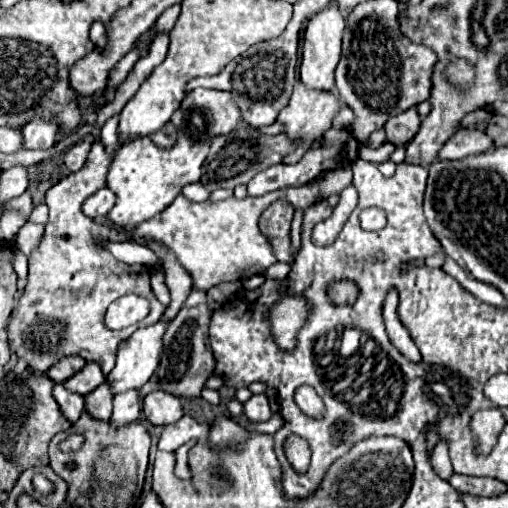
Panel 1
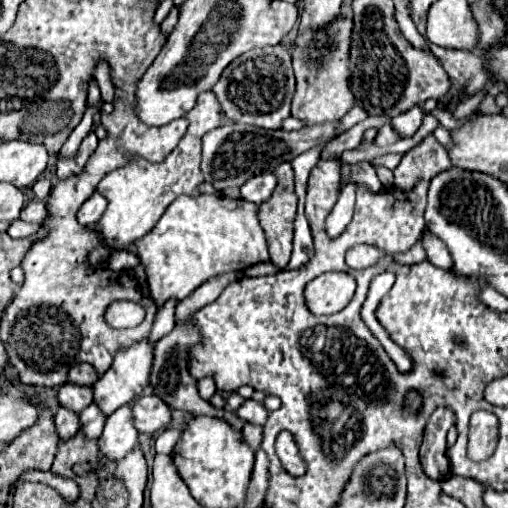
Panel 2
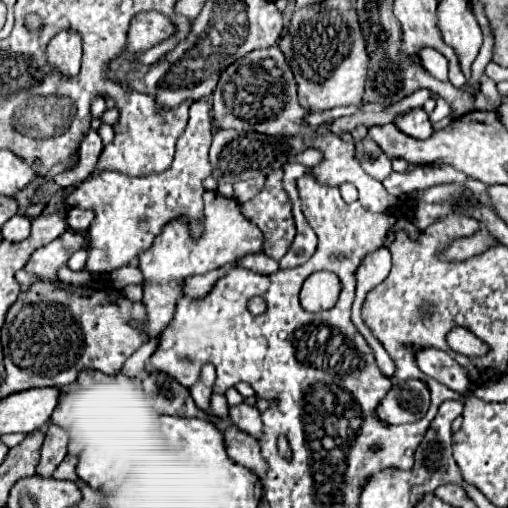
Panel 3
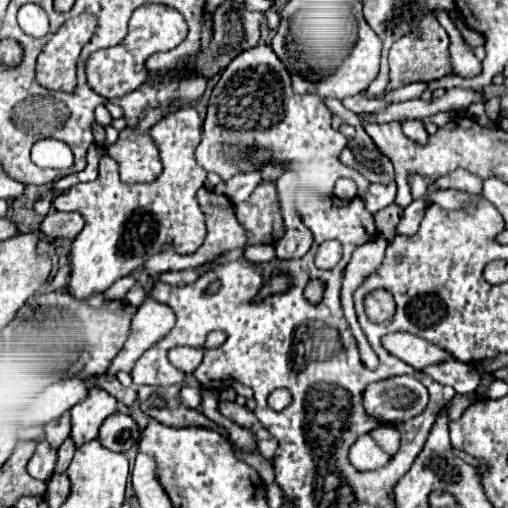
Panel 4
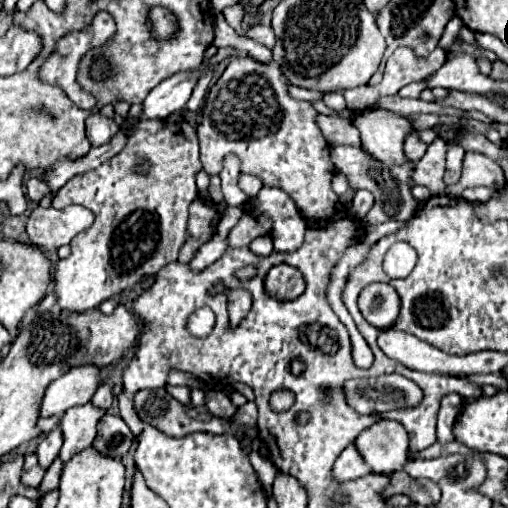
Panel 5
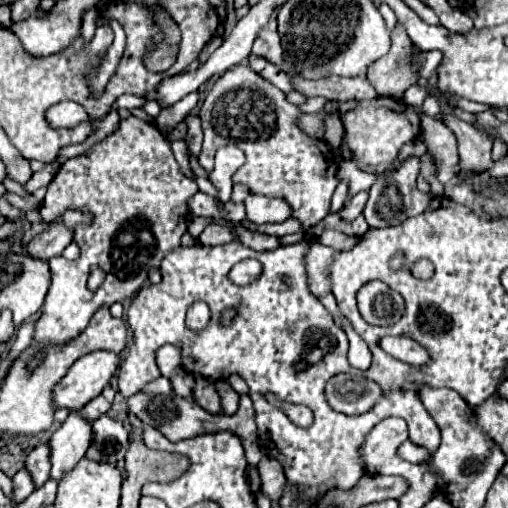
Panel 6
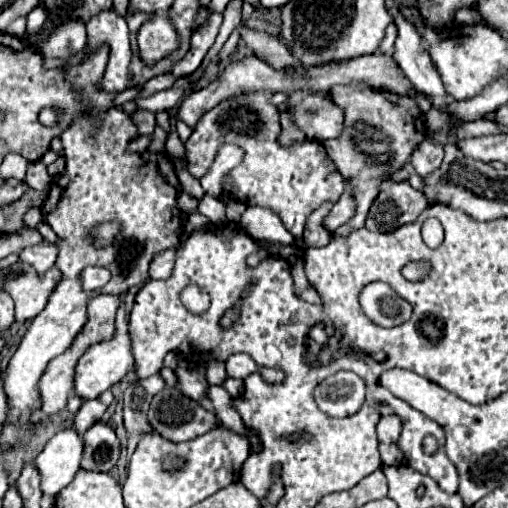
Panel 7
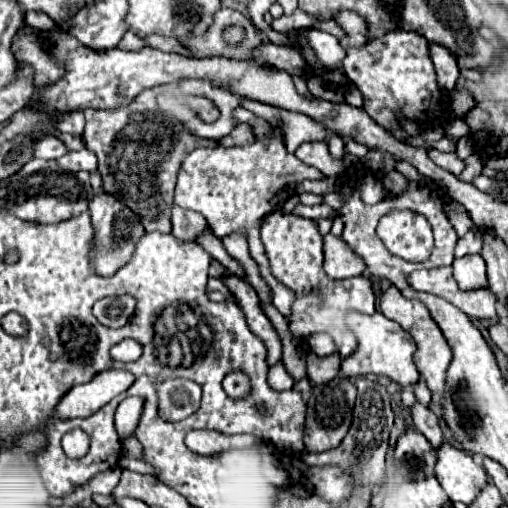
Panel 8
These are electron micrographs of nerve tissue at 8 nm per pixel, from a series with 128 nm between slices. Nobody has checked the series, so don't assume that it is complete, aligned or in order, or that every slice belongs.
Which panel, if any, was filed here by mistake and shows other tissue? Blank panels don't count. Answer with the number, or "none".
none

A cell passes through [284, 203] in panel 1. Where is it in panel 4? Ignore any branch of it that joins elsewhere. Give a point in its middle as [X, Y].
[261, 214]

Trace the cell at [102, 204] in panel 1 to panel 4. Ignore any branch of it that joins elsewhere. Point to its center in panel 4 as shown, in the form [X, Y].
[57, 225]

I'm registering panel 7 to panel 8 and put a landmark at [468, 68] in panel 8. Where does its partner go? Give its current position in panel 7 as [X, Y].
[39, 68]

